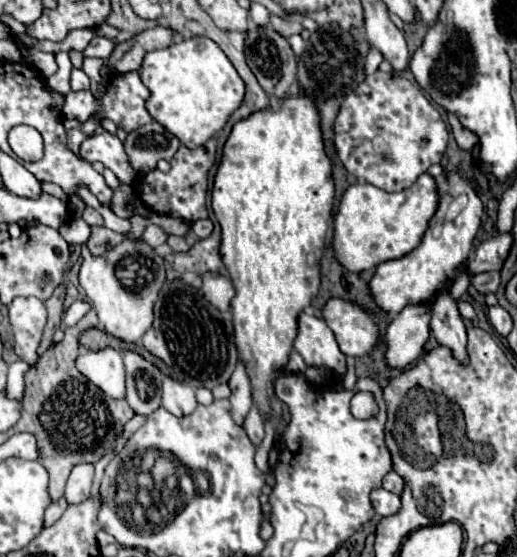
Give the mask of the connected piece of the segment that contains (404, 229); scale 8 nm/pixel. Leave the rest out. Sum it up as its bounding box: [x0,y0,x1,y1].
[333,173,437,273]

